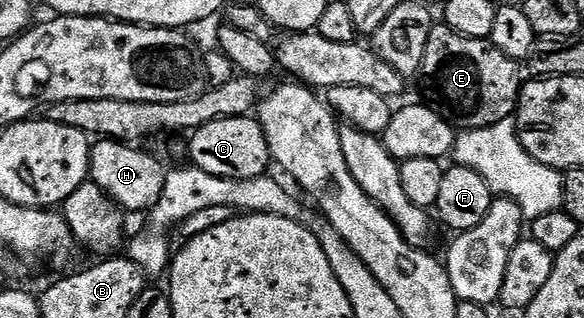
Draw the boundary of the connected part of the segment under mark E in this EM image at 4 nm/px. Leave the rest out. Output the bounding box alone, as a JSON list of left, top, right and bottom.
[420,24,524,131]

